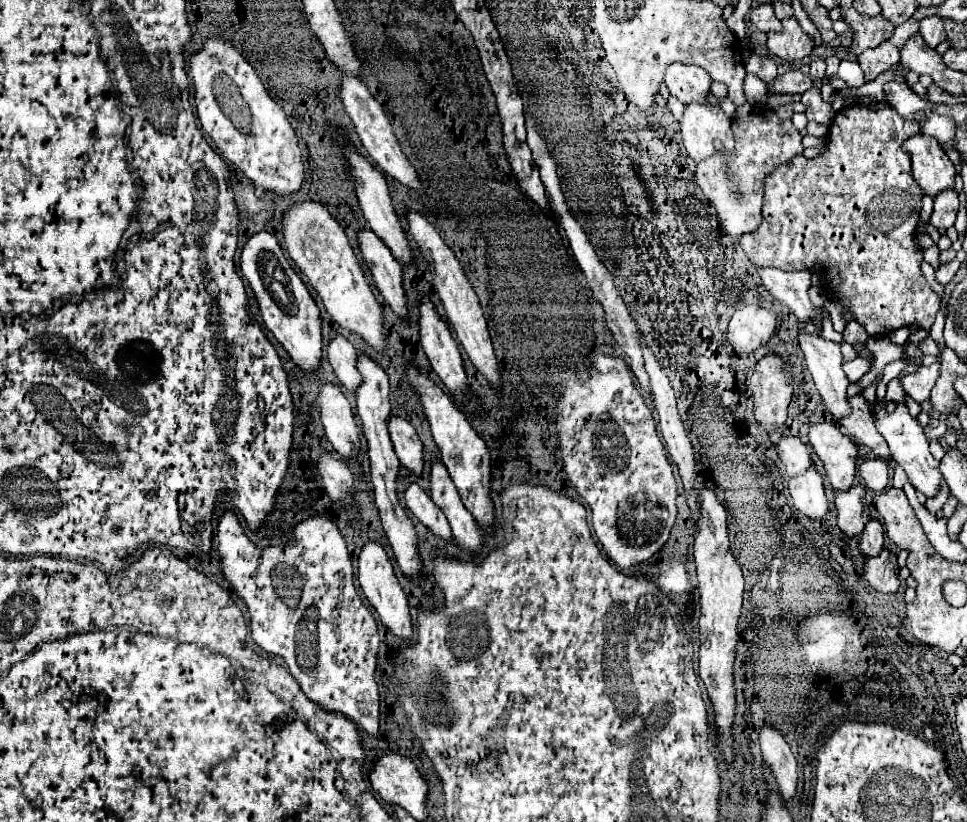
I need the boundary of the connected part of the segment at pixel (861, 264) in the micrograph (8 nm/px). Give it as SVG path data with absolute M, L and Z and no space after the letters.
M856 103L838 111L828 129L826 149L818 157L806 159L796 155L768 177L762 209L764 221L752 235L740 237L746 257L756 267L776 267L786 272L801 271L803 265L812 267L814 261L822 261L824 289L828 289L830 296L848 297L850 313L844 313L844 319L858 321L868 333L892 333L912 323L930 329L940 309L940 297L920 271L922 253L914 245L914 231L922 191L912 179L910 155L902 149L902 143L918 135L920 129L920 123L904 119L894 107L882 103Z

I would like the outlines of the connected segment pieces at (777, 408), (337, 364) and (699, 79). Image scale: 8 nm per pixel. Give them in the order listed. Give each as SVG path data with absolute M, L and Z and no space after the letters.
M766 353L756 363L750 379L750 391L754 397L756 421L766 431L782 427L788 417L788 403L792 399L792 375L780 355Z
M336 335L330 341L328 361L330 361L340 385L346 387L348 391L356 391L362 383L362 375L356 369L356 359L358 359L358 351L352 347L352 343L346 337Z
M672 63L664 73L664 83L670 95L682 103L690 103L692 99L698 103L708 103L706 97L710 93L712 79L706 71L700 71L700 67Z

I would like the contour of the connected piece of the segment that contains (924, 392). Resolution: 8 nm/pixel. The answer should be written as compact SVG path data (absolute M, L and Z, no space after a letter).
M932 363L932 365L922 365L916 373L906 375L902 379L902 387L904 391L918 403L926 401L930 397L932 387L936 385L936 379L940 375L940 365Z

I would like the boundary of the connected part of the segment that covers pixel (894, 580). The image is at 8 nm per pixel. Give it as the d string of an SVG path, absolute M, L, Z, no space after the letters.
M882 549L880 555L866 559L864 563L866 581L880 593L896 593L900 587L896 555L888 549Z

